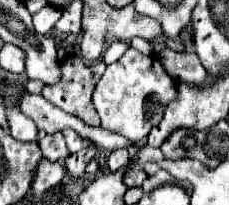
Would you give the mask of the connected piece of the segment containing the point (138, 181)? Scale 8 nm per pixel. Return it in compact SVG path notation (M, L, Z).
M134 165L128 173L126 173L126 185L128 187L142 187L142 183L144 183L144 179L146 179L146 171L140 167L140 165Z

